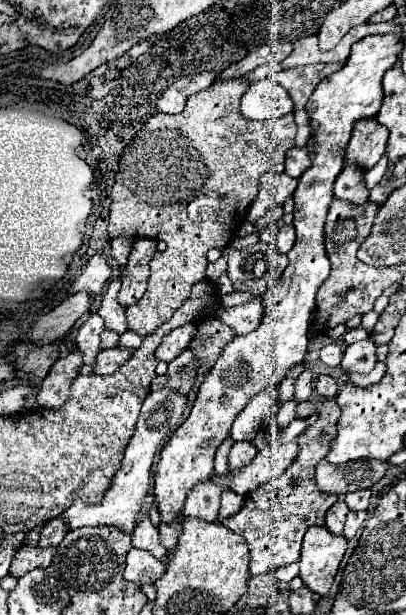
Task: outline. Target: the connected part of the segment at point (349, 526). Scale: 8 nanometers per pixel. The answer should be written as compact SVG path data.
M366 510L350 511L349 514L347 514L347 522L345 522L345 532L343 532L343 536L345 536L347 540L351 540L366 519Z

